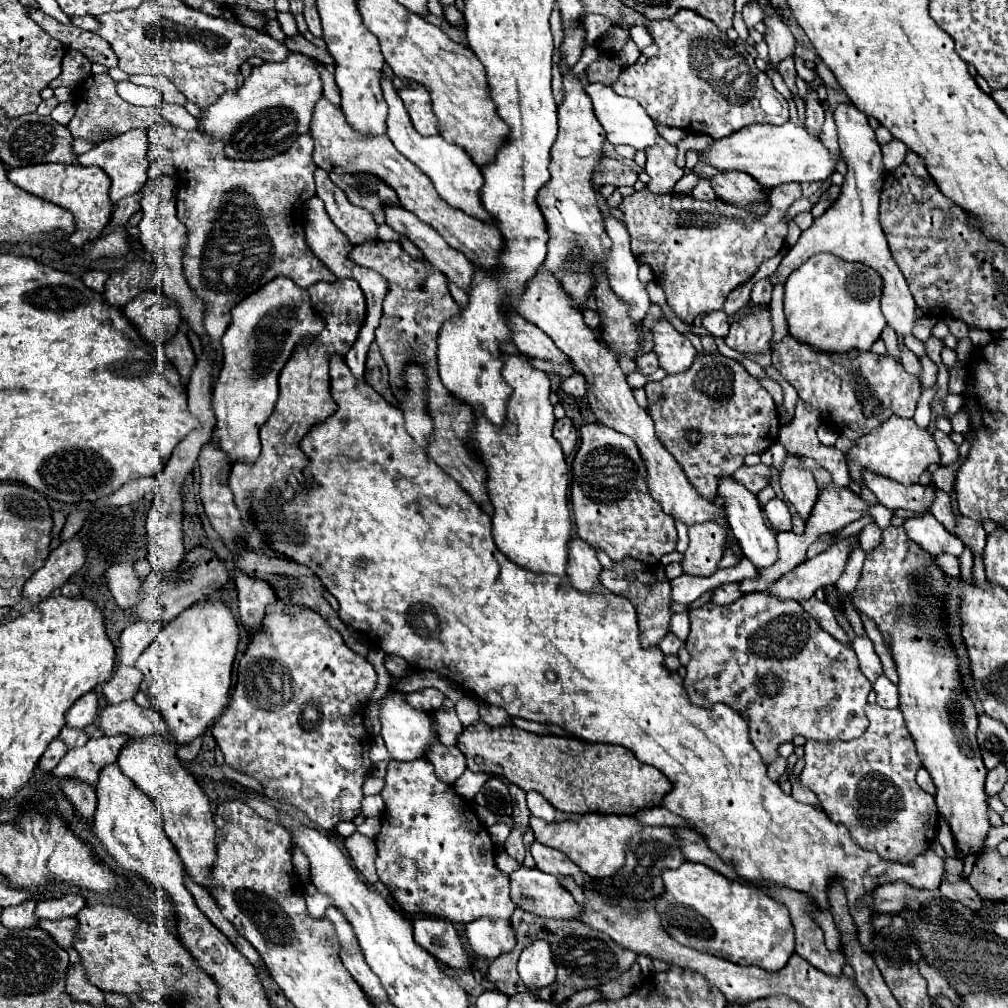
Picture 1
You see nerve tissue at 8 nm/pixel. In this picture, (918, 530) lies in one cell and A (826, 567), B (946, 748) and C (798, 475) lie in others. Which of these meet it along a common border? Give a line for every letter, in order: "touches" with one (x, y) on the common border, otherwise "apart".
A: apart
B: touches (917, 543)
C: apart

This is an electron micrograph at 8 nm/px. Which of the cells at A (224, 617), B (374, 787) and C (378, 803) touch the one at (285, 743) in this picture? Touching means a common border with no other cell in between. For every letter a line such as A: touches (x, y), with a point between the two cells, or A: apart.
A: touches (223, 710)
B: touches (362, 785)
C: touches (360, 804)

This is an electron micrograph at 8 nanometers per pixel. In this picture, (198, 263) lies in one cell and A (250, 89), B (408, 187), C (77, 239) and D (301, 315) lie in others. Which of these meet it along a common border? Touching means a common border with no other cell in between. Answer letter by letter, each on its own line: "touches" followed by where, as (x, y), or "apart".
A: touches (248, 159)
B: touches (313, 149)
C: apart
D: touches (249, 295)

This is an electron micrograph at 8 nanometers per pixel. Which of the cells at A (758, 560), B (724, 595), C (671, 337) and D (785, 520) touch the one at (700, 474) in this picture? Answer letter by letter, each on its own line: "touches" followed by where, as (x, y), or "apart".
A: touches (718, 481)
B: apart
C: touches (686, 369)
D: apart

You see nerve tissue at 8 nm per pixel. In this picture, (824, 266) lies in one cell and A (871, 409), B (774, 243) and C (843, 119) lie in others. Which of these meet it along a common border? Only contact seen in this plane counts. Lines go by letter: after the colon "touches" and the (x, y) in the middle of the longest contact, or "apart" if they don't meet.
A: touches (822, 351)
B: apart
C: touches (849, 261)

